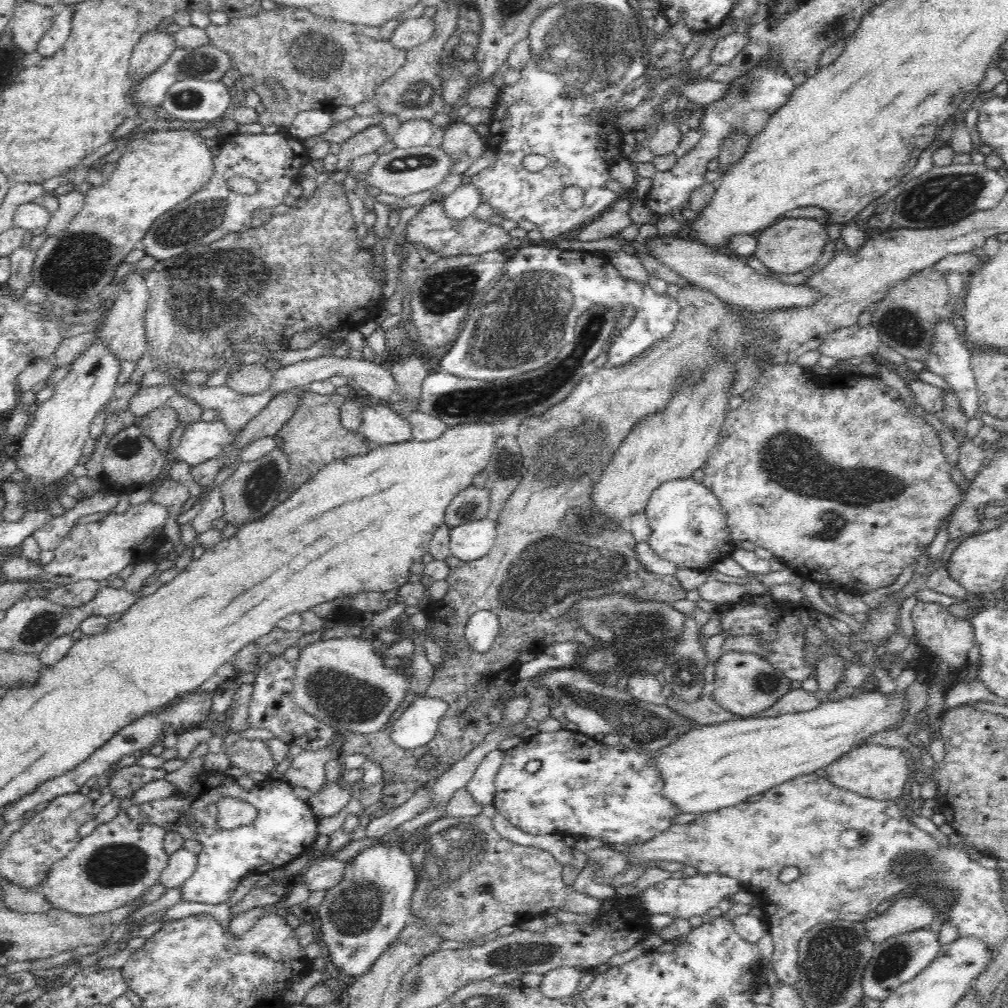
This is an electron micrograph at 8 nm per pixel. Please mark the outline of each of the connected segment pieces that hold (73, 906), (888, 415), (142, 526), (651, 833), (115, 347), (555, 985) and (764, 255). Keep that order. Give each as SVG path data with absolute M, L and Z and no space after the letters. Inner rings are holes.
M165 779L151 780L138 788L131 796L120 800L119 814L107 824L98 825L95 830L81 838L79 846L72 850L65 858L57 861L50 870L48 878L37 886L44 893L46 901L52 903L54 909L70 912L73 914L94 915L111 912L131 901L139 901L148 888L156 884L156 880L168 865L169 855L164 849L165 834L168 828L136 823L129 818L127 811L133 805L146 805L154 800L164 800L166 797L174 796L178 790L171 786Z
M787 363L764 370L752 390L754 394L750 400L745 400L739 408L730 410L726 415L718 444L708 453L707 461L701 468L704 472L703 485L716 495L727 514L732 540L750 540L755 546L771 550L774 557L783 558L786 568L795 570L806 581L820 583L823 588L863 594L894 584L904 568L916 564L954 505L964 500L959 484L954 483L950 476L951 466L944 455L938 432L924 417L914 414L904 404L896 389L870 376L854 373L817 376L796 363Z
M152 500L136 506L129 506L123 514L109 513L101 520L74 525L67 537L54 550L53 559L45 565L38 565L19 554L1 559L3 582L28 581L43 578L48 582L68 585L78 580L110 580L130 564L146 561L157 548L156 530L162 530L168 520L168 509Z
M564 728L558 731L552 732L538 732L530 738L525 738L522 743L518 744L514 748L508 749L503 752L503 761L496 776L496 794L494 794L493 805L496 807L496 813L502 815L512 825L518 827L521 831L527 832L528 834L560 834L564 835L578 835L582 837L592 837L603 841L604 843L613 844L622 848L624 845L640 845L644 844L662 833L664 830L670 830L672 828L672 819L674 816L680 813L666 797L664 797L664 780L660 779L660 772L651 765L651 756L653 751L638 750L632 748L626 748L622 746L622 743L618 746L608 746L604 743L598 742L590 735L582 734L580 731L571 731ZM530 760L539 760L541 762L540 768L534 774L530 774L526 770L526 763Z
M137 270L130 272L129 275L126 275L121 280L117 288L117 299L112 300L111 303L109 303L111 310L108 316L97 326L97 331L102 337L102 340L105 341L106 347L109 348L114 355L118 356L120 361L138 361L141 360L142 356L147 352L145 313L149 297L150 294L148 293L147 284L141 273Z
M560 967L543 975L540 992L548 998L564 998L574 995L574 990L586 970L572 967Z
M780 218L778 221L768 226L756 234L757 246L754 257L760 260L769 270L782 274L794 274L802 272L816 264L824 250L824 246L829 242L828 232L824 222L814 218Z

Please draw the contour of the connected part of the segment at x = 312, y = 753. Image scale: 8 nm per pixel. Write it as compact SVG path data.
M328 747L320 750L303 750L292 758L290 767L284 774L284 780L293 788L300 786L308 788L312 795L318 795L326 789L327 776L325 765L333 757Z

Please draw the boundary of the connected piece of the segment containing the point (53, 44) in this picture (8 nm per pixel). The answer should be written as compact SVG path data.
M64 8L54 15L52 26L44 33L38 43L37 52L44 57L52 56L58 52L68 40L72 30L72 18L75 9Z

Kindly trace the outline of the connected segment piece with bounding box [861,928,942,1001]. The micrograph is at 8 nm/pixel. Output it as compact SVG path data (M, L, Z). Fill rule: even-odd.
M929 928L898 934L877 943L862 975L861 983L865 997L882 1001L888 998L894 989L920 974L937 957L941 946L938 933Z

